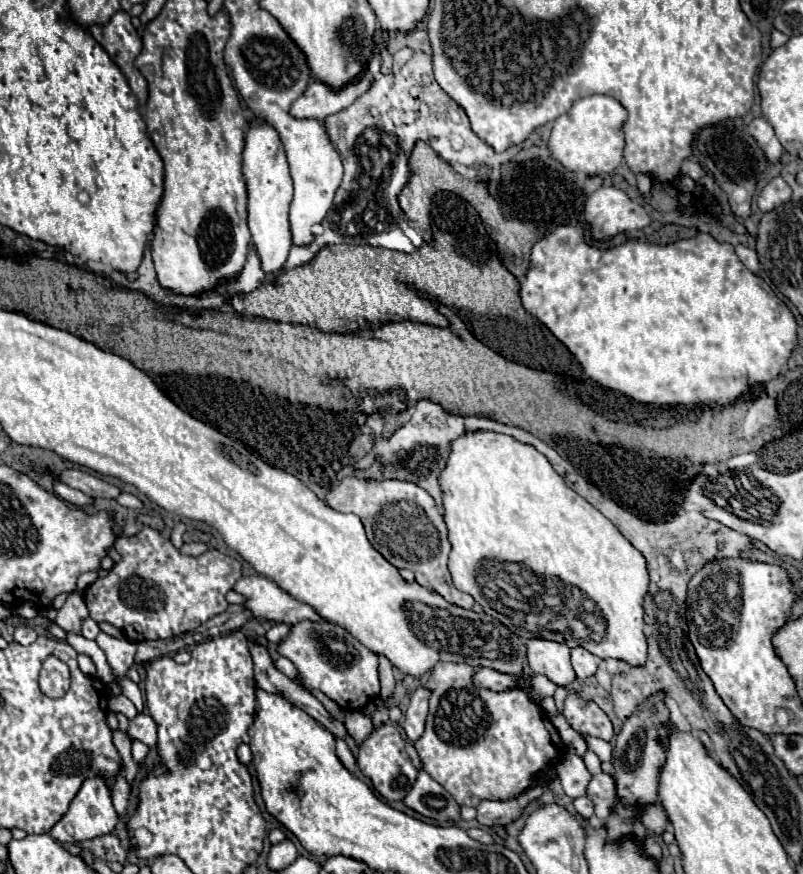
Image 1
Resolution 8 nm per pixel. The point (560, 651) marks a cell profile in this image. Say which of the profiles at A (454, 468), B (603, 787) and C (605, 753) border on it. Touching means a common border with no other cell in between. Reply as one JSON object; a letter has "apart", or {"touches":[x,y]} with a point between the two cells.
{"A":{"touches":[550,640]},"B":"apart","C":"apart"}

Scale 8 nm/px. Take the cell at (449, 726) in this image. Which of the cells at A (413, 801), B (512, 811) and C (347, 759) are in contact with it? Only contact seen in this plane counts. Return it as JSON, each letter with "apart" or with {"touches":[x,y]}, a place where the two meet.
{"A":{"touches":[442,786]},"B":{"touches":[497,799]},"C":"apart"}

